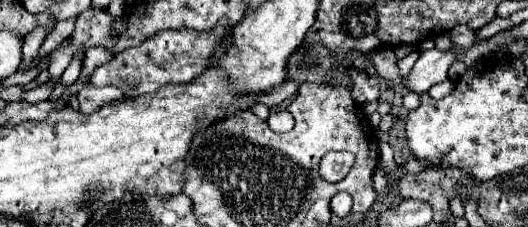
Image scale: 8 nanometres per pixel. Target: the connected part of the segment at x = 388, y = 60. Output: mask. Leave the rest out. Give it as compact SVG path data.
M393 49L377 51L375 57L373 57L373 63L375 63L377 73L383 79L389 79L389 81L395 81L395 83L401 83L401 85L405 83L405 77L401 77L401 73L397 71L397 59L395 59Z

